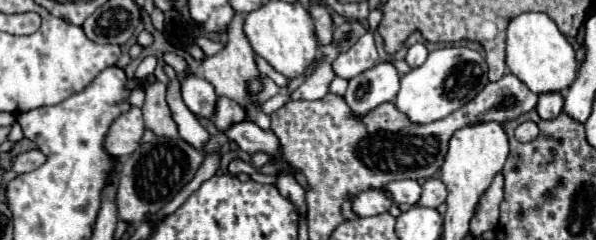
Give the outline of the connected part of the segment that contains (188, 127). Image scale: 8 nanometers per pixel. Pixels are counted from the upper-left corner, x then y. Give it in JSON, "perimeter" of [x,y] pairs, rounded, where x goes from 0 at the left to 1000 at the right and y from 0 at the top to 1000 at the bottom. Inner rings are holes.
{"perimeter":[[[277,271],[277,304],[284,313],[287,346],[284,346],[284,379],[280,379],[280,421],[284,421],[284,446],[290,463],[290,496],[294,513],[300,521],[300,563],[320,596],[324,613],[341,613],[351,579],[347,546],[337,529],[337,513],[327,496],[327,479],[310,446],[304,396],[300,396],[300,338],[294,329],[294,296],[290,279]]]}

